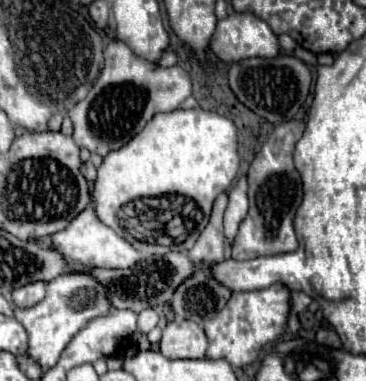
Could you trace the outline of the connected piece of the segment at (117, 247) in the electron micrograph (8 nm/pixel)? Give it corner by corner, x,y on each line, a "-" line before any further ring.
92,205
86,207
66,229
52,235
52,247
68,259
74,259
76,263
86,263
94,267
132,267
140,261
140,253
132,249
130,243
110,231
110,227
106,227
104,223
98,223

